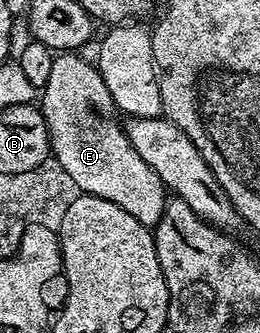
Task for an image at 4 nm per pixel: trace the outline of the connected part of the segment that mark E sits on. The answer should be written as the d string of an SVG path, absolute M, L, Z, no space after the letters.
M58 54L52 63L50 78L41 91L41 96L43 96L41 110L45 122L48 123L50 152L54 160L75 181L82 194L107 199L122 207L129 215L134 215L135 219L145 226L150 229L154 228L165 210L166 187L155 171L143 162L143 157L132 147L130 140L126 137L122 122L116 120L117 108L101 73L90 60L87 62L77 56L81 55Z

